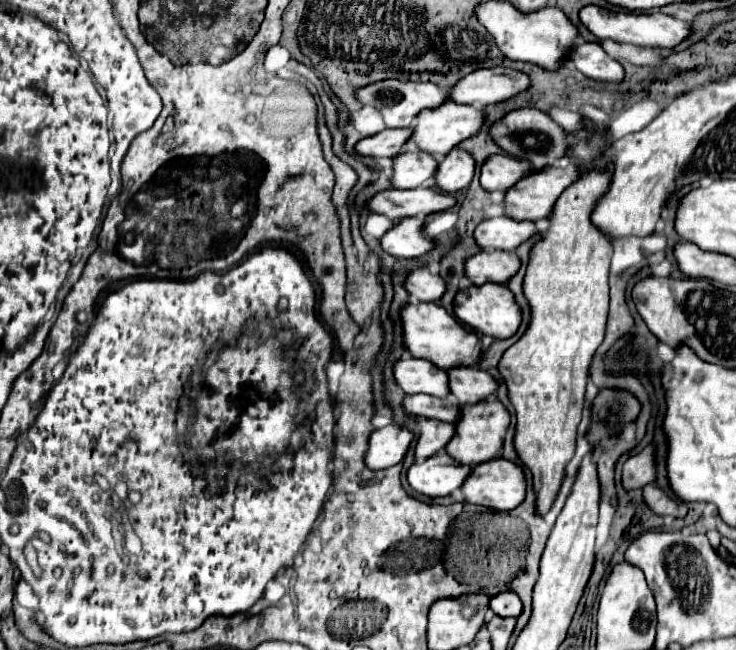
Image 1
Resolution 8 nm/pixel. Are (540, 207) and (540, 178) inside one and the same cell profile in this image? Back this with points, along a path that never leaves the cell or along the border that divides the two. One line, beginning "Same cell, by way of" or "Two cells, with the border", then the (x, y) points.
Same cell, by way of (544, 200)

